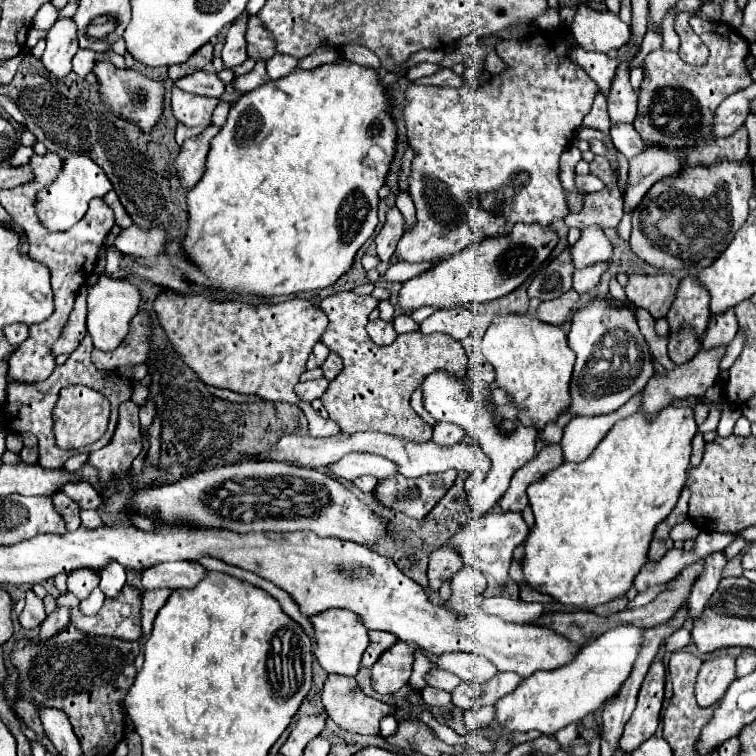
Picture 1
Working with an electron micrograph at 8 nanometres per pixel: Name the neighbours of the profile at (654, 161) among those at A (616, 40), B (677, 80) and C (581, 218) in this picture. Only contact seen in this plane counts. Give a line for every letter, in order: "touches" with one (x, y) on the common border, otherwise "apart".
A: apart
B: touches (672, 150)
C: touches (623, 202)

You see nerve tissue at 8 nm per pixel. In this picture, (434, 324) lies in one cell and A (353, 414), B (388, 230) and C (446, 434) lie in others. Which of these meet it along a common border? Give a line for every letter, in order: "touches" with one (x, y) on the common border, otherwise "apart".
A: touches (440, 332)
B: apart
C: apart

